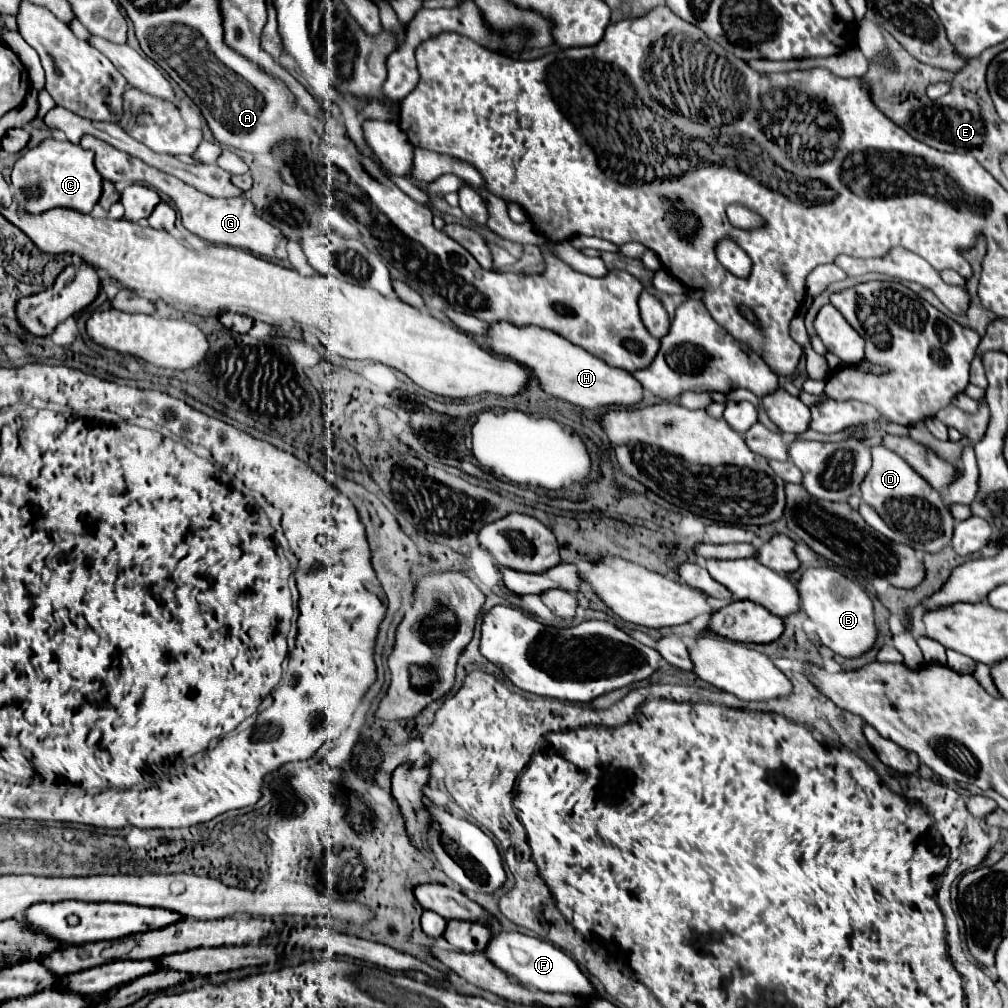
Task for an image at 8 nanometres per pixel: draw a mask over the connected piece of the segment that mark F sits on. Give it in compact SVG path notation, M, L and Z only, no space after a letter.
M499 929L491 937L491 941L487 943L485 957L497 969L503 969L507 975L515 977L519 983L533 985L539 991L545 991L545 993L571 993L571 995L595 995L593 985L581 973L577 963L569 955L565 955L561 949L557 949L555 945L551 945L543 939L529 937L529 935L519 933L519 931Z

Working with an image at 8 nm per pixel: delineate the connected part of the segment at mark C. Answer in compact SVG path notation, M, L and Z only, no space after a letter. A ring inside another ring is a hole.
M51 137L17 159L11 173L11 185L15 203L29 213L43 213L53 207L91 213L101 195L101 175L93 165L93 153L71 141L55 141Z

